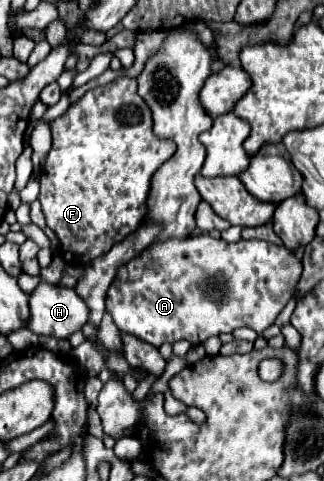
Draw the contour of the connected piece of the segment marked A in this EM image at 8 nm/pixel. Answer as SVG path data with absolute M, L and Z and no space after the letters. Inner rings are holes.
M208 234L188 236L182 240L172 238L150 246L118 270L112 286L108 288L106 312L112 316L120 332L132 334L154 348L180 340L188 340L192 346L198 346L210 336L230 334L242 326L262 334L276 322L286 302L294 296L300 276L302 262L288 248L264 240L238 240L230 244Z

